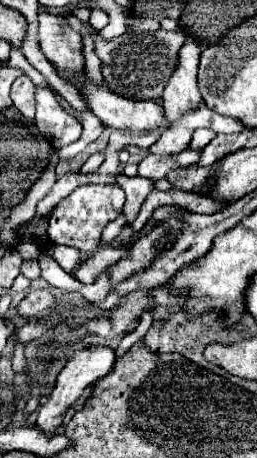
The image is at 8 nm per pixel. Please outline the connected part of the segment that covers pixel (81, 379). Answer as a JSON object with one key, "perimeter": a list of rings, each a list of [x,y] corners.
{"perimeter":[[[88,346],[88,348],[82,348],[82,350],[74,350],[72,356],[66,360],[62,372],[58,374],[58,380],[56,380],[56,388],[50,396],[50,400],[38,410],[38,418],[36,418],[36,424],[38,424],[38,430],[42,430],[44,434],[54,434],[56,426],[62,424],[62,418],[66,414],[66,408],[78,400],[78,396],[84,392],[84,388],[88,388],[94,380],[106,376],[112,366],[114,366],[114,360],[116,360],[116,354],[112,348],[106,348],[106,346]]]}

